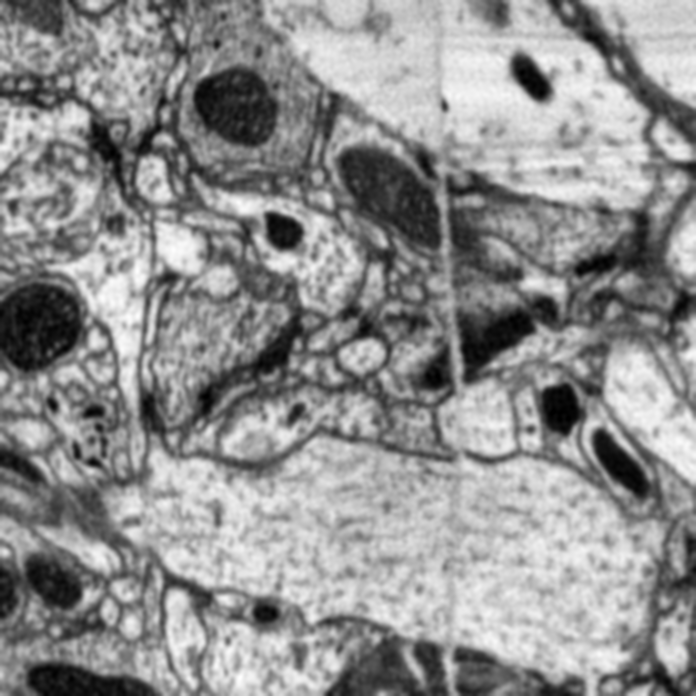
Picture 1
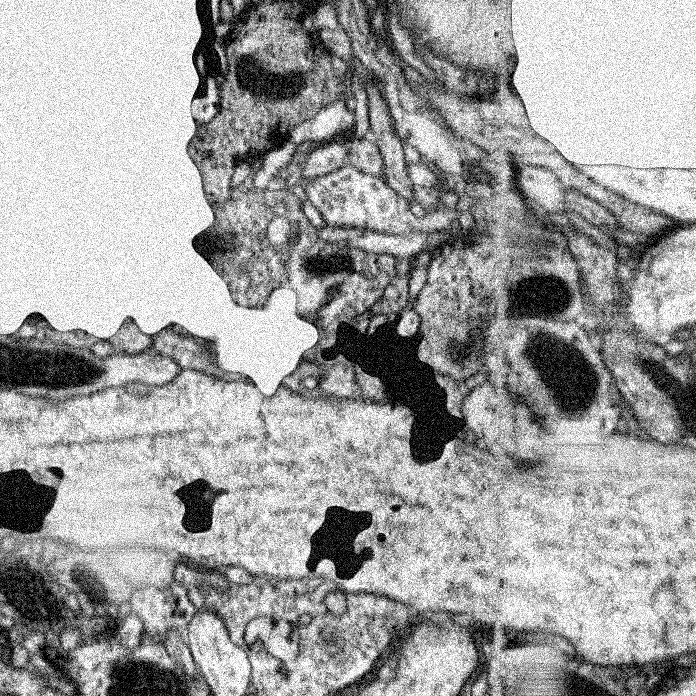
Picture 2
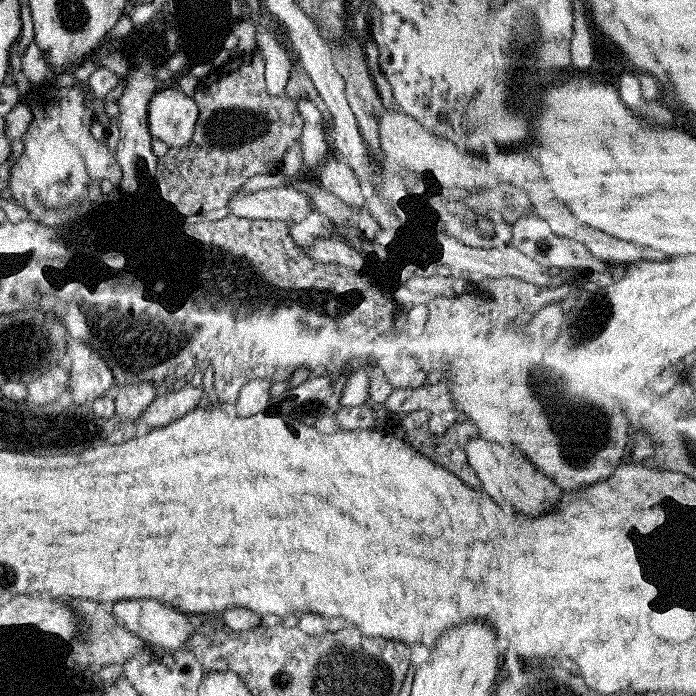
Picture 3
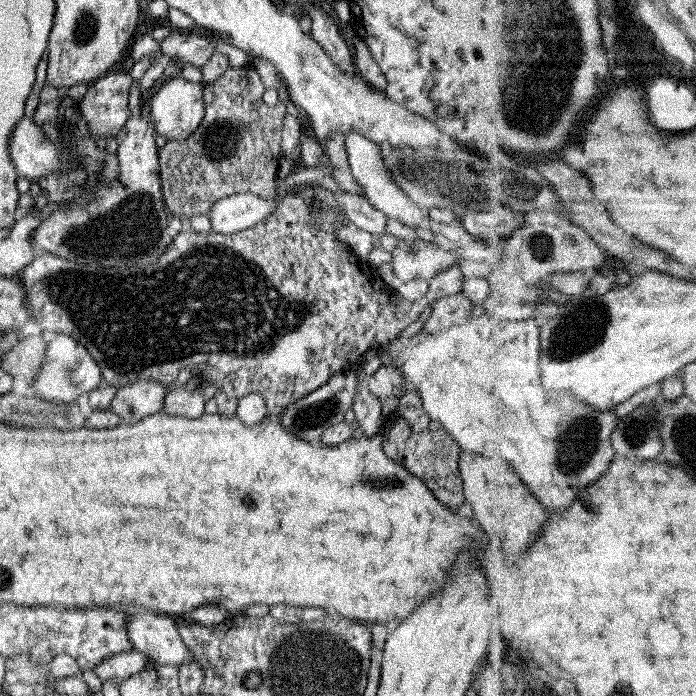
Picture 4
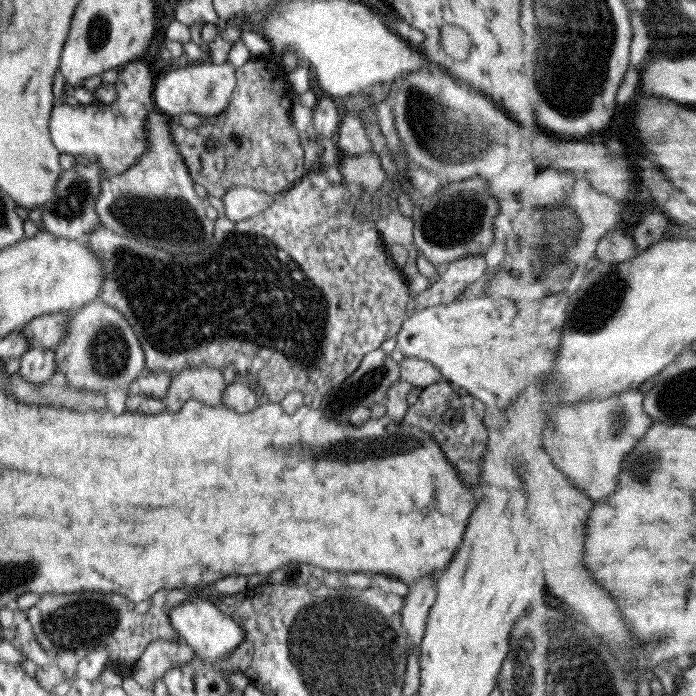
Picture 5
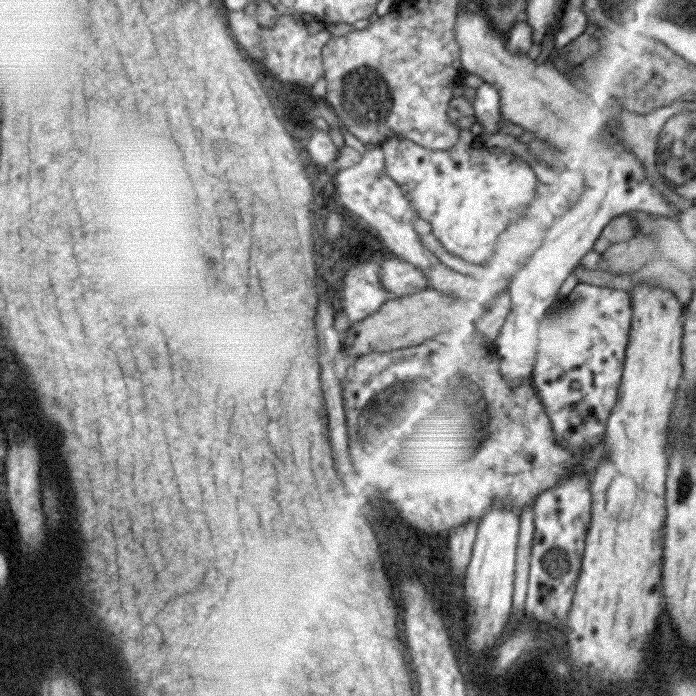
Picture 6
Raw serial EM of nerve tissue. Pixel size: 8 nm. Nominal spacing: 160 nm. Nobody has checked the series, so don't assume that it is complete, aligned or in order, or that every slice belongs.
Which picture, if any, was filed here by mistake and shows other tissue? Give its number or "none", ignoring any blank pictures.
6

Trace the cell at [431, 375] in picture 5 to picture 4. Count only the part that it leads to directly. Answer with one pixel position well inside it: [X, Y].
[387, 383]

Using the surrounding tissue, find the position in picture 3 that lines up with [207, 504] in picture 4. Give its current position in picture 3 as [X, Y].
[211, 501]

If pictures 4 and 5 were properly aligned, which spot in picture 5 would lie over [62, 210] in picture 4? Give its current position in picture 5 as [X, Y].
[101, 186]

